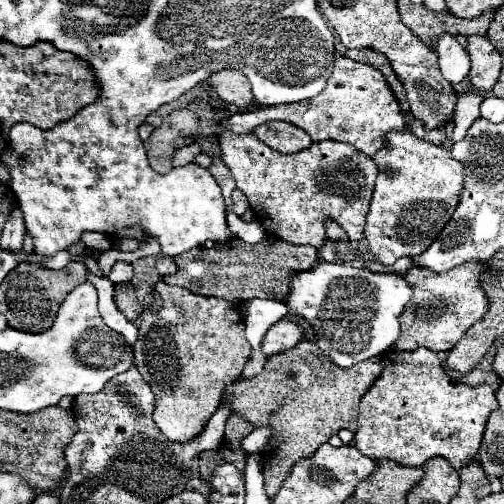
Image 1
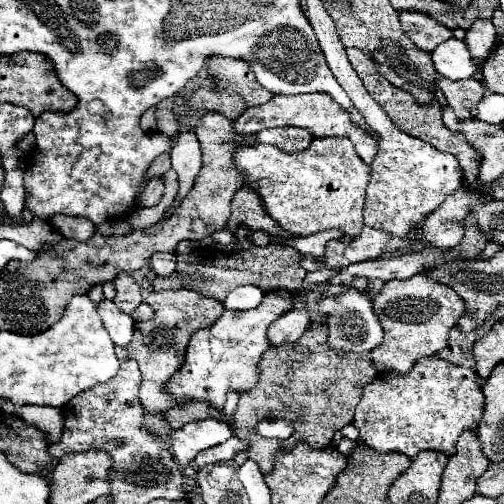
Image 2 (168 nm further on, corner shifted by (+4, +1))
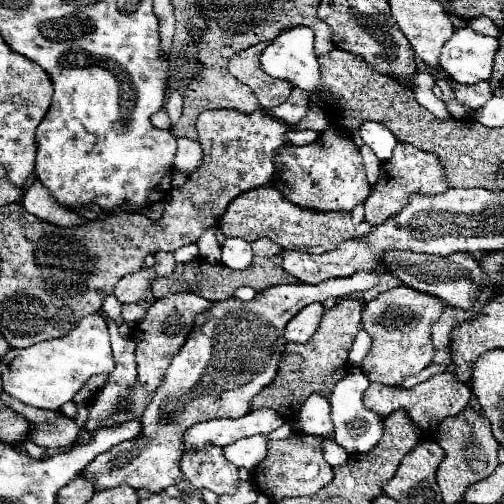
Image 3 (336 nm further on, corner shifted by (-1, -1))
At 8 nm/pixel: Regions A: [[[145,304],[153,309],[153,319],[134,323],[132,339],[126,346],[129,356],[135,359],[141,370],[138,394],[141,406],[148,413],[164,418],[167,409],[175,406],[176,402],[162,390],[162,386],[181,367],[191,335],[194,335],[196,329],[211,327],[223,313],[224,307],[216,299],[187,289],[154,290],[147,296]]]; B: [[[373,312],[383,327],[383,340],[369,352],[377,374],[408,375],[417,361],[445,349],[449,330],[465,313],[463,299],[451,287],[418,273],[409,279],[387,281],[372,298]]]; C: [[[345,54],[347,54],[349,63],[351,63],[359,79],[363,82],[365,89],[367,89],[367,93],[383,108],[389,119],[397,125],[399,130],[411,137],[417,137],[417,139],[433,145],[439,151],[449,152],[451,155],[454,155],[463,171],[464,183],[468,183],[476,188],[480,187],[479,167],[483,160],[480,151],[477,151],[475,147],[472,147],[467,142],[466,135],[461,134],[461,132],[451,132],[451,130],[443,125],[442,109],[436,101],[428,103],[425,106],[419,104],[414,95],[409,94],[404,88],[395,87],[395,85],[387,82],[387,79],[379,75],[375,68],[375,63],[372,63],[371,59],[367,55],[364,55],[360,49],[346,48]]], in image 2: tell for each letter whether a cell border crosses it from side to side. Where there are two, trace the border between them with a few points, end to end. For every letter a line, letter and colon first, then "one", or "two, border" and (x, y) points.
A: one
B: one
C: one

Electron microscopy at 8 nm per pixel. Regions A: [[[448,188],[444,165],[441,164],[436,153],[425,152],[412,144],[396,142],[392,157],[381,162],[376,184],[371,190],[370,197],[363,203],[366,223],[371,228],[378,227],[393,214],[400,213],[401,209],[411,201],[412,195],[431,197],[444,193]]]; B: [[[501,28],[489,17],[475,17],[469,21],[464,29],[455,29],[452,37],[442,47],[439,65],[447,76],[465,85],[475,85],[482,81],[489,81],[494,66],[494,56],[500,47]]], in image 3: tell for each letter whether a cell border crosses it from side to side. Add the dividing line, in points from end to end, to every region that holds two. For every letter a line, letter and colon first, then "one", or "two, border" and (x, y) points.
A: one
B: two, border (469, 25), (480, 34), (498, 37)

